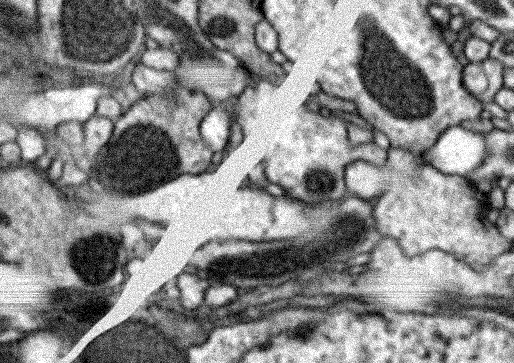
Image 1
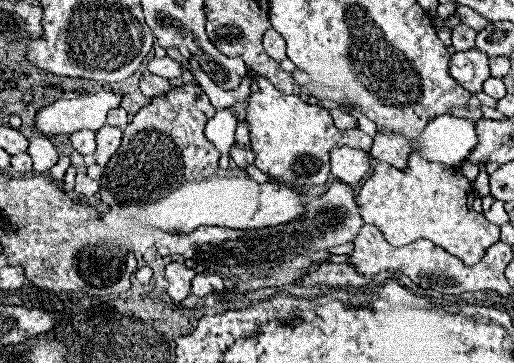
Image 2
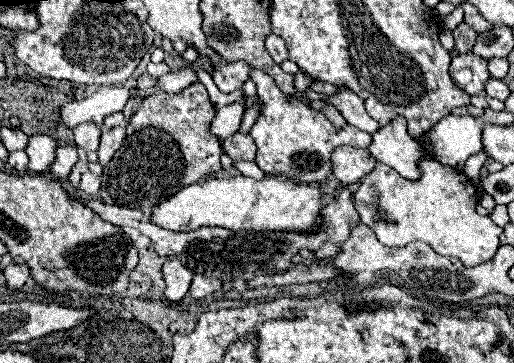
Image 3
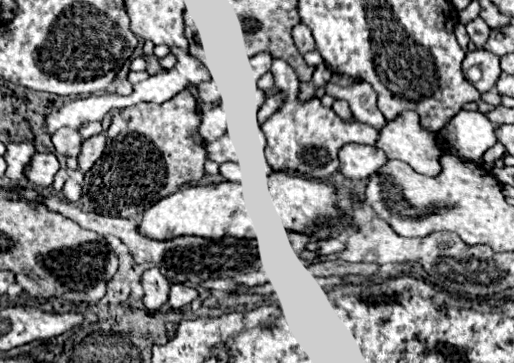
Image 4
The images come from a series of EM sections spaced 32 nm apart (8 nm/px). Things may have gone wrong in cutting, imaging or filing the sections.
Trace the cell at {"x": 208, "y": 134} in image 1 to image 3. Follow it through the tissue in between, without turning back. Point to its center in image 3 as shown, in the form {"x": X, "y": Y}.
{"x": 226, "y": 123}

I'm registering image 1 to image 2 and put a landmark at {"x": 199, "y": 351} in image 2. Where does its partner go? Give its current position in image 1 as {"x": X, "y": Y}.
{"x": 210, "y": 361}

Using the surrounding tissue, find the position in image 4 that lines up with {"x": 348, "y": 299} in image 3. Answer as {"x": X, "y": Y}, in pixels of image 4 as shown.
{"x": 367, "y": 291}

